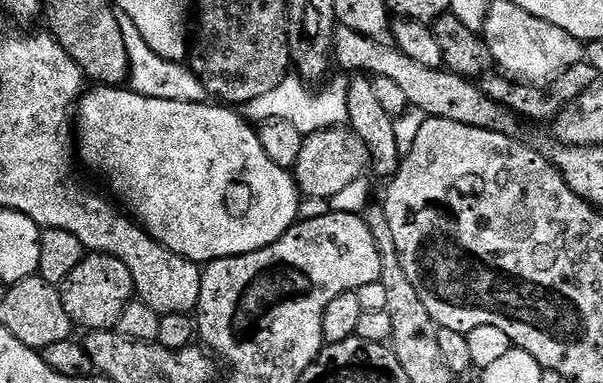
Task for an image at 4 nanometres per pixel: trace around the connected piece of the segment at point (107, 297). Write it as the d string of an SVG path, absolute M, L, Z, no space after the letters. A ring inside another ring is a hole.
M94 252L85 255L84 260L70 270L70 278L59 285L59 290L62 306L66 306L66 314L73 325L94 332L115 329L118 318L122 318L122 310L133 300L136 287L124 263L104 252Z

